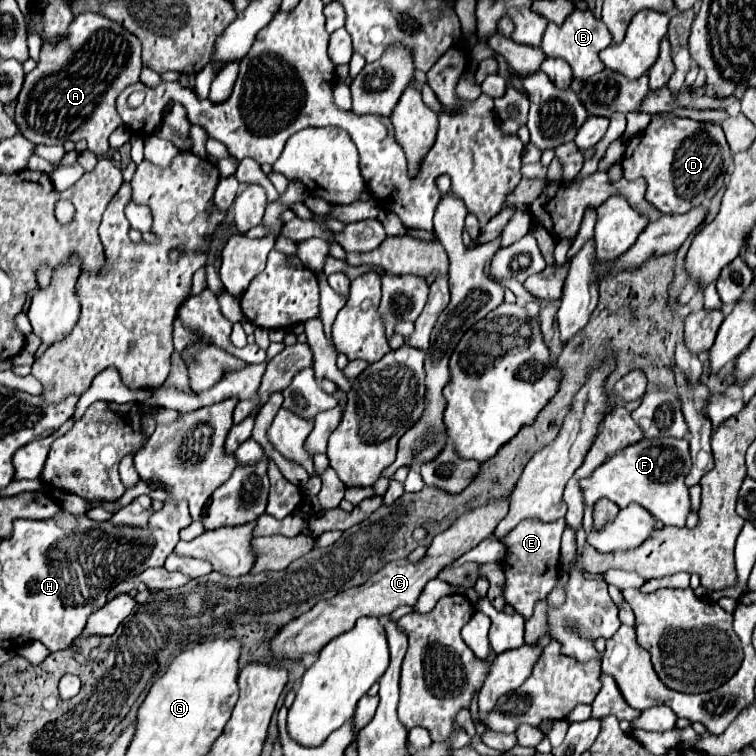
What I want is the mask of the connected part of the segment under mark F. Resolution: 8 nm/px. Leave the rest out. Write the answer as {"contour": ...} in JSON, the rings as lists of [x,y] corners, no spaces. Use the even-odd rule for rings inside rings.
{"contour":[[[643,438],[637,444],[625,446],[607,462],[603,462],[591,476],[579,480],[583,492],[583,528],[585,532],[593,529],[593,506],[597,500],[607,498],[619,508],[635,502],[645,508],[655,520],[661,520],[665,526],[685,526],[685,518],[691,512],[689,488],[685,486],[685,476],[691,470],[689,442],[677,438]],[[683,476],[683,480],[681,480]]]}

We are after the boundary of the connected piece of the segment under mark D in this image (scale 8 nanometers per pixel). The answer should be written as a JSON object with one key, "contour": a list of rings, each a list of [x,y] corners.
{"contour":[[[655,114],[647,130],[629,140],[621,166],[627,180],[635,180],[639,176],[645,178],[645,196],[661,214],[685,214],[703,204],[705,198],[713,198],[713,194],[717,194],[725,182],[729,162],[731,150],[717,124]]]}

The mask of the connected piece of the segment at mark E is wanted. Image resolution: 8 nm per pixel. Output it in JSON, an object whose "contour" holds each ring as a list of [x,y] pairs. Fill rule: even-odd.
{"contour":[[[565,518],[555,522],[541,520],[521,520],[509,536],[503,536],[499,542],[505,546],[503,572],[505,572],[505,604],[509,604],[525,620],[533,616],[533,608],[539,600],[547,600],[549,592],[557,586],[559,580],[558,546],[565,528]]]}

